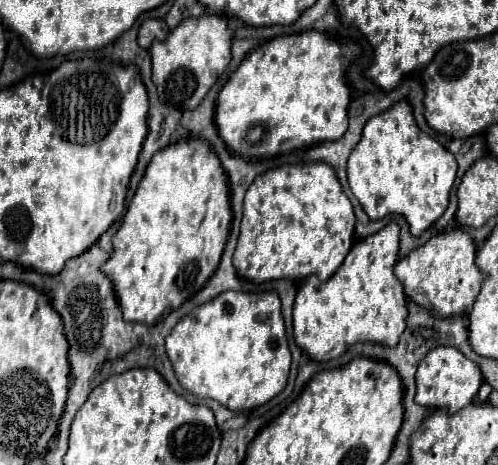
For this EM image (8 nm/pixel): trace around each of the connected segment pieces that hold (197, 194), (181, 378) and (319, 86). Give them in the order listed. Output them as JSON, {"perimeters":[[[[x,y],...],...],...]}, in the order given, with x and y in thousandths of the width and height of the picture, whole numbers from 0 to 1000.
{"perimeters":[[[[373,297],[317,323],[305,335],[273,417],[257,439],[237,499],[225,512],[229,538],[221,559],[213,559],[213,572],[205,572],[205,589],[213,589],[229,615],[249,684],[261,692],[309,697],[337,671],[353,667],[365,649],[386,641],[442,568],[462,473],[466,452],[458,387],[422,310],[398,297]]],[[[550,624],[446,628],[430,645],[394,658],[349,701],[349,710],[333,723],[333,757],[361,830],[382,847],[426,856],[462,882],[518,877],[570,839],[582,800],[582,753],[562,675],[562,641]]],[[[635,65],[554,77],[522,95],[438,198],[430,245],[438,288],[470,331],[494,344],[542,340],[647,301],[679,301],[699,275],[695,146],[715,116],[723,116],[719,99],[683,95]]]]}

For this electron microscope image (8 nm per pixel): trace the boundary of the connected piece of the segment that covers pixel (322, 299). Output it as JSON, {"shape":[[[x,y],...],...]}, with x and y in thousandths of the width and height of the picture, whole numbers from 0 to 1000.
{"shape":[[[783,477],[763,499],[719,516],[699,542],[687,576],[679,576],[663,602],[643,606],[635,594],[622,594],[602,611],[586,671],[590,731],[631,774],[655,778],[679,770],[715,735],[751,735],[759,744],[799,740],[819,675],[811,619],[791,594],[799,503],[799,482]]]}

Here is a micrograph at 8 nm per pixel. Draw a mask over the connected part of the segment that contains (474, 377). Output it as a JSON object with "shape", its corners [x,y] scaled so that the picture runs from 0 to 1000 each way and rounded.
{"shape":[[[880,744],[863,753],[839,787],[835,800],[835,869],[855,877],[896,877],[900,886],[920,886],[936,869],[944,869],[968,830],[968,800],[960,783],[928,766],[920,748]]]}

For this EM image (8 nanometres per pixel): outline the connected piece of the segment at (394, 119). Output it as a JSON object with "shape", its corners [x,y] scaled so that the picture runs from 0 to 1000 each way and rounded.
{"shape":[[[807,215],[735,262],[727,301],[695,348],[695,374],[707,417],[723,430],[743,473],[807,460],[823,482],[823,503],[839,512],[900,443],[904,404],[916,383],[916,340],[835,271],[823,224]]]}

